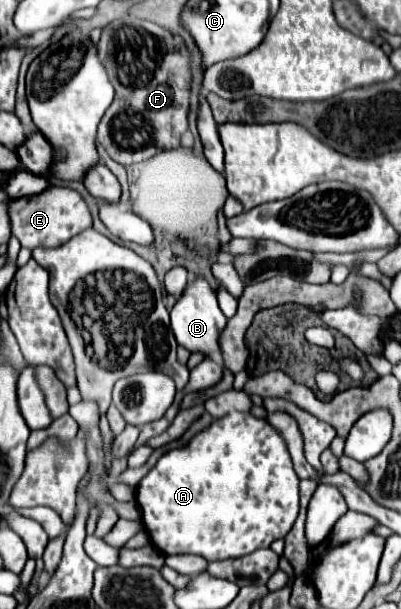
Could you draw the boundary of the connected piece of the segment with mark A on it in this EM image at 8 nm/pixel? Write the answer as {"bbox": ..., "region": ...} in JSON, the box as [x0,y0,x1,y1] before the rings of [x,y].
{"bbox":[137,412,299,562],"region":[[[231,412],[225,418],[213,420],[213,424],[199,432],[185,448],[179,450],[171,450],[167,454],[163,454],[159,458],[159,462],[153,466],[153,470],[139,482],[137,486],[137,502],[141,508],[141,522],[145,524],[145,530],[149,534],[149,540],[153,546],[157,546],[165,556],[173,556],[173,554],[197,554],[203,556],[205,560],[213,562],[213,560],[227,560],[227,558],[239,558],[245,556],[257,548],[269,548],[273,540],[285,538],[285,534],[291,530],[297,514],[299,514],[299,478],[293,470],[289,452],[285,448],[283,438],[269,426],[267,420],[259,420],[255,416],[251,416],[249,412]]]}

